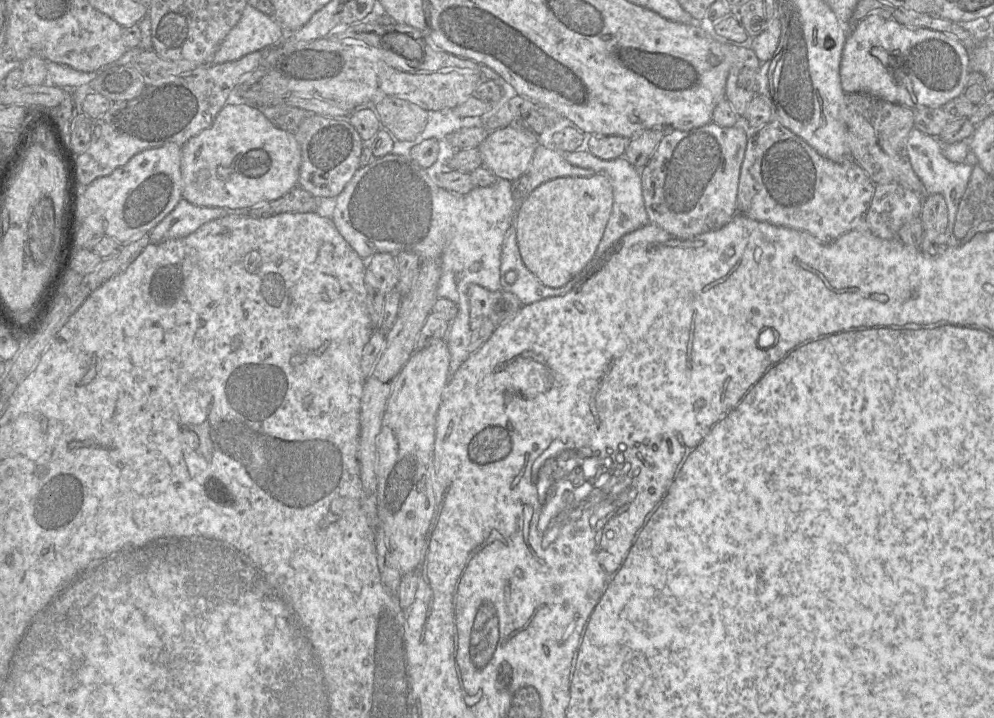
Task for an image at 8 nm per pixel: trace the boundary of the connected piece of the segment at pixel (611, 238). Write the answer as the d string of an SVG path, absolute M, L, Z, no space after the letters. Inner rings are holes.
M589 151L564 153L564 157L572 165L591 169L595 174L604 175L611 183L613 189L613 206L611 215L606 224L603 236L595 252L595 258L601 256L615 245L625 235L650 223L647 215L642 194L640 170L636 169L630 162L621 156L612 160L600 159Z

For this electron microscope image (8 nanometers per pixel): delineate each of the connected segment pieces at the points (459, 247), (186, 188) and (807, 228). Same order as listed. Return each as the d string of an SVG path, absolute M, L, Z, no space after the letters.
M389 153L375 158L370 164L360 167L341 193L335 197L336 206L332 220L341 236L362 259L377 253L389 253L396 257L401 252L412 252L421 262L425 259L440 260L441 275L436 289L437 297L451 300L458 308L445 337L450 353L449 374L453 375L470 356L468 345L472 330L469 324L468 287L477 284L489 291L502 289L502 244L513 222L516 226L518 203L512 195L512 182L509 180L498 178L491 186L477 186L467 194L460 194L439 187L432 178L434 169L420 167L410 156Z
M227 102L209 128L182 146L182 198L198 206L252 208L277 200L298 186L301 161L301 149L294 133L275 127L259 107L249 102Z
M772 119L761 128L750 130L739 177L736 217L803 231L821 242L829 242L864 219L874 191L875 183L854 160L835 162L827 159L778 120Z

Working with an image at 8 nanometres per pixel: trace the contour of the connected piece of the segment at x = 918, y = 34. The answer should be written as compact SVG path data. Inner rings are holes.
M870 12L848 34L840 63L845 93L867 93L912 109L942 107L961 96L970 72L969 50L958 39L940 31L910 28L878 12Z

